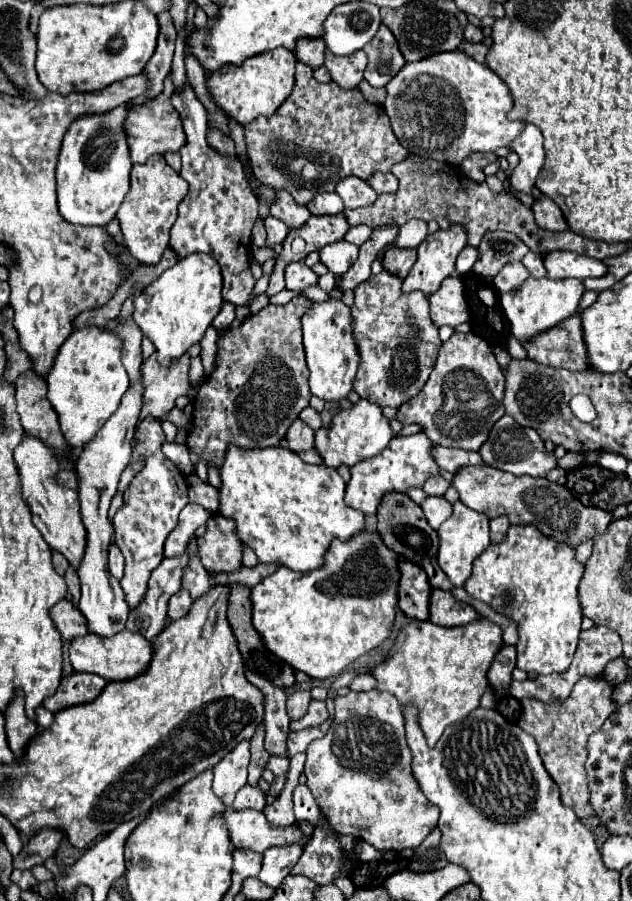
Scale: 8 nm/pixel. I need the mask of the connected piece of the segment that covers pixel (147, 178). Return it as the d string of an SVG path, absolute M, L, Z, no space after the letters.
M152 155L148 163L132 167L130 191L120 205L116 219L120 221L124 245L138 263L156 265L160 261L162 253L168 247L170 227L174 225L178 215L178 203L184 199L186 191L188 183L164 161L162 155Z

